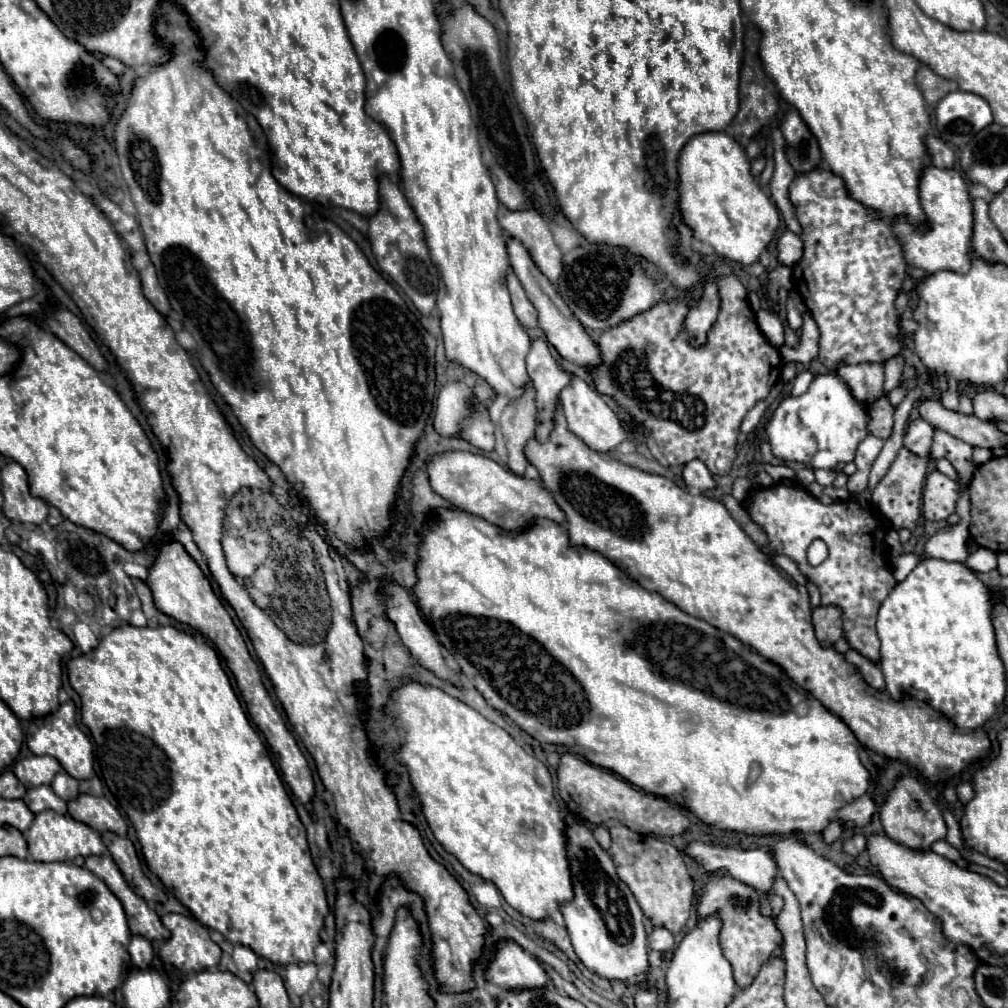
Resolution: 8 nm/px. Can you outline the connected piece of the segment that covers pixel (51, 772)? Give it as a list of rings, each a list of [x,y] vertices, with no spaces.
[[[29,756],[19,760],[13,768],[13,774],[25,788],[51,784],[57,772],[61,772],[61,764],[53,756]]]

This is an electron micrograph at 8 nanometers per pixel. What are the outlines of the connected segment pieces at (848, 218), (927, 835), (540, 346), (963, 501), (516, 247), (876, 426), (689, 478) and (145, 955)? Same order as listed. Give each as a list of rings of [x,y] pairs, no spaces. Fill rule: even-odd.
[[[819,166],[807,174],[799,174],[789,184],[789,198],[795,208],[797,220],[801,224],[803,256],[793,264],[793,290],[801,296],[803,304],[811,312],[819,328],[819,360],[829,368],[837,368],[837,360],[849,360],[849,364],[859,362],[885,362],[901,350],[897,340],[897,310],[895,298],[899,294],[901,282],[905,278],[905,258],[899,240],[895,238],[889,222],[881,220],[873,210],[855,202],[839,176],[835,176],[827,166]],[[799,276],[807,284],[799,284]]]
[[[901,776],[895,782],[893,790],[889,790],[885,802],[879,808],[879,818],[887,836],[893,836],[893,840],[905,840],[905,844],[913,844],[913,848],[929,848],[947,834],[941,810],[935,806],[925,784],[915,776]]]
[[[537,338],[527,354],[527,374],[537,390],[537,440],[547,440],[553,428],[553,412],[559,392],[571,384],[571,374],[559,368],[549,352],[549,344]]]
[[[961,486],[961,498],[957,508],[965,508],[959,524],[945,526],[937,534],[933,534],[925,544],[925,554],[931,558],[941,558],[949,562],[965,562],[967,558],[967,540],[969,540],[969,492],[967,486]]]
[[[509,238],[507,240],[507,252],[509,252],[509,262],[511,262],[511,268],[513,268],[515,276],[521,280],[531,304],[539,312],[539,328],[545,332],[547,342],[551,346],[555,346],[557,352],[569,362],[575,362],[575,364],[579,364],[583,368],[589,368],[589,364],[597,364],[597,344],[587,336],[585,328],[573,316],[573,312],[569,312],[569,306],[561,300],[561,296],[557,294],[555,286],[533,264],[533,260],[531,260],[529,252],[525,250],[525,246],[517,238]]]
[[[883,396],[881,400],[869,406],[869,432],[885,440],[889,438],[891,430],[893,430],[893,406],[889,404],[887,396]]]
[[[693,460],[693,462],[685,464],[685,468],[683,468],[683,480],[685,480],[685,484],[689,488],[697,488],[701,492],[711,490],[711,488],[717,486],[713,476],[711,476],[711,472],[707,470],[705,464],[701,464],[701,460]]]
[[[133,936],[131,944],[129,944],[129,954],[131,954],[131,962],[141,968],[147,970],[151,960],[153,960],[153,946],[147,938],[143,936]]]

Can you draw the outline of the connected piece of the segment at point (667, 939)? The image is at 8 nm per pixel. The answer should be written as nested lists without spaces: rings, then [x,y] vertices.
[[[653,926],[653,930],[647,934],[647,944],[651,950],[665,952],[665,950],[671,950],[675,942],[673,942],[673,934],[667,928]]]

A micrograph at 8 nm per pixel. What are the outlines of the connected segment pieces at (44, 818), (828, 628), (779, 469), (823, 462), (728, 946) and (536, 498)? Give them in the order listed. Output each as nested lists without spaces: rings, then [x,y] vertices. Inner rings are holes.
[[[53,810],[35,814],[31,828],[25,832],[25,840],[29,846],[29,854],[35,862],[71,862],[75,856],[99,856],[105,850],[99,832],[95,832],[87,824],[73,820],[69,814],[61,816]]]
[[[835,606],[815,608],[813,628],[821,646],[833,646],[841,638],[841,610]]]
[[[763,464],[763,468],[765,468],[765,472],[777,482],[787,482],[787,484],[793,484],[793,480],[795,480],[795,472],[791,470],[791,468],[787,468],[787,466],[773,466],[773,464]]]
[[[827,372],[815,376],[803,396],[787,396],[773,412],[765,432],[775,458],[833,470],[837,462],[851,462],[855,458],[857,444],[869,434],[865,410],[867,408],[855,400],[849,386],[835,372]]]
[[[723,876],[717,882],[709,882],[703,886],[703,894],[699,896],[699,916],[709,916],[709,912],[717,912],[723,920],[721,928],[721,948],[725,958],[731,962],[735,972],[735,982],[739,988],[747,988],[763,962],[769,960],[771,952],[781,944],[781,932],[773,924],[773,918],[765,918],[759,912],[759,892],[733,880],[731,876]]]
[[[463,450],[433,454],[427,458],[427,474],[433,492],[437,492],[441,498],[457,508],[465,508],[465,512],[485,516],[485,520],[497,524],[503,530],[525,528],[525,524],[529,524],[529,520],[535,520],[537,516],[565,524],[565,514],[561,512],[561,508],[557,508],[557,504],[553,504],[553,496],[549,496],[549,492],[545,492],[539,482],[515,476],[483,454],[471,454]]]

